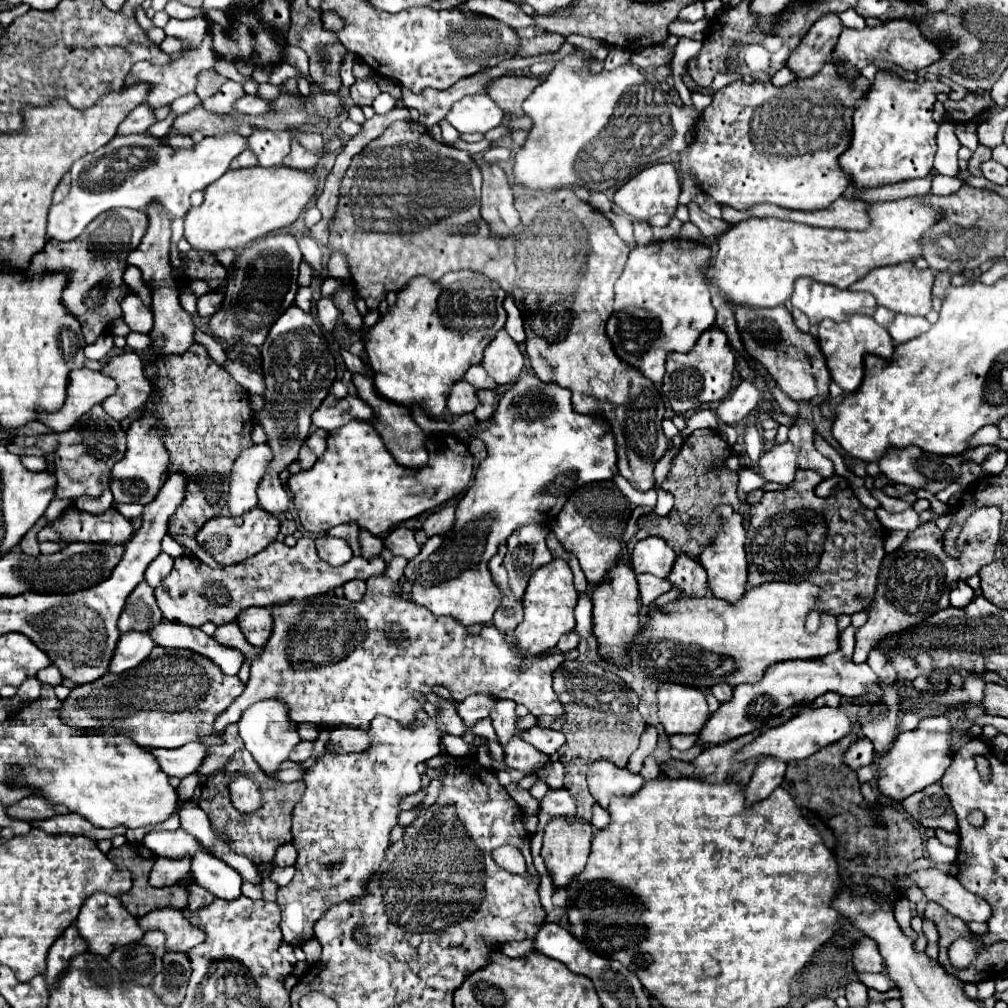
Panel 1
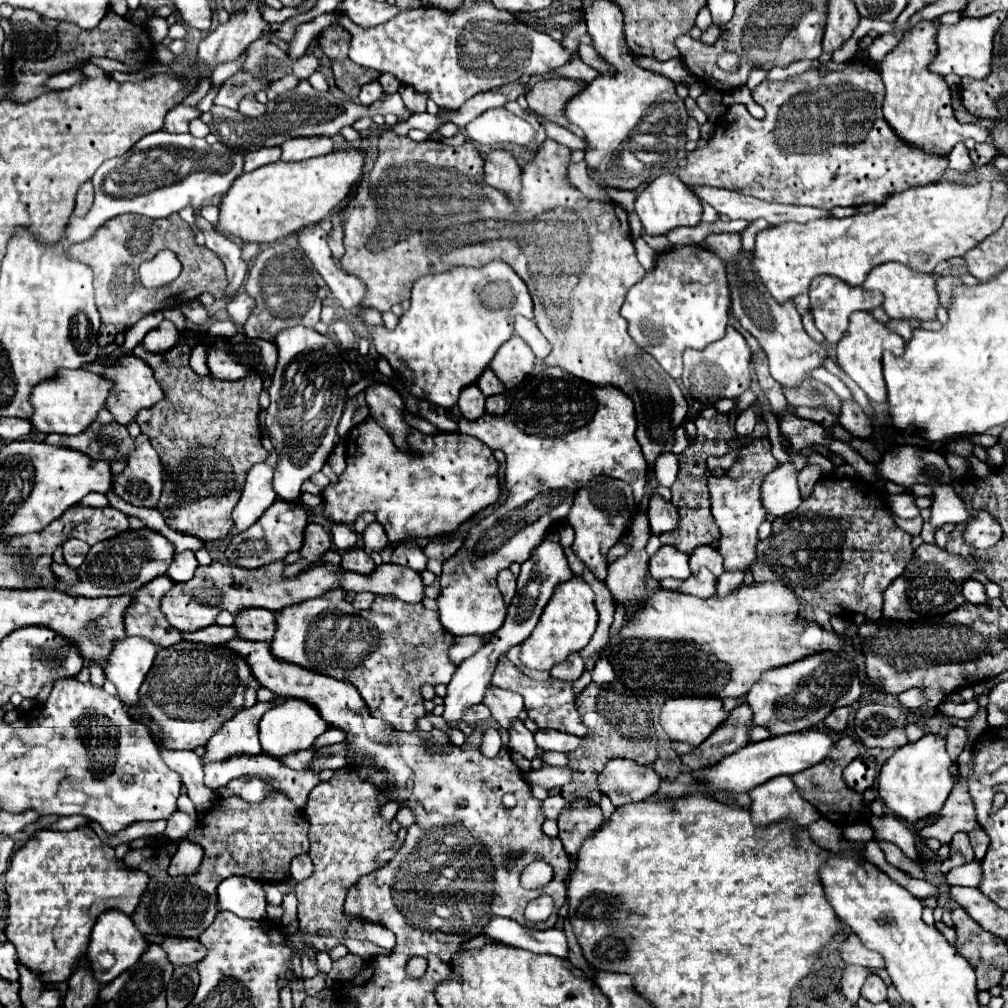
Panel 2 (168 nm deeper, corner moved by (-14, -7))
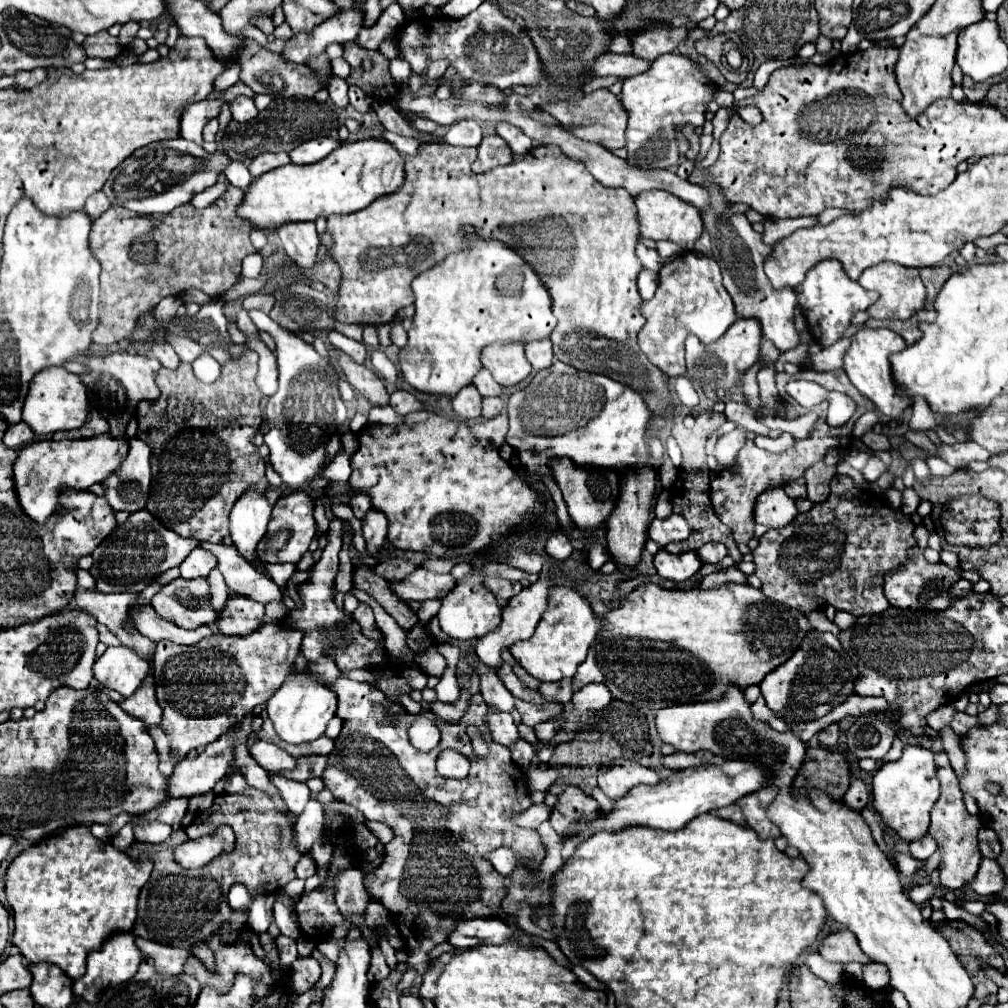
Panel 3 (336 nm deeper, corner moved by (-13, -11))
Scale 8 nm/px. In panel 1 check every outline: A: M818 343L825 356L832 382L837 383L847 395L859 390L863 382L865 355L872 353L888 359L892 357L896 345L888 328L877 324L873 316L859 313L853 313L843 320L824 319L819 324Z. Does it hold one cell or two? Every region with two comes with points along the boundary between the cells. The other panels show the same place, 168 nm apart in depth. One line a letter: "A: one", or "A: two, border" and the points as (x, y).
A: one

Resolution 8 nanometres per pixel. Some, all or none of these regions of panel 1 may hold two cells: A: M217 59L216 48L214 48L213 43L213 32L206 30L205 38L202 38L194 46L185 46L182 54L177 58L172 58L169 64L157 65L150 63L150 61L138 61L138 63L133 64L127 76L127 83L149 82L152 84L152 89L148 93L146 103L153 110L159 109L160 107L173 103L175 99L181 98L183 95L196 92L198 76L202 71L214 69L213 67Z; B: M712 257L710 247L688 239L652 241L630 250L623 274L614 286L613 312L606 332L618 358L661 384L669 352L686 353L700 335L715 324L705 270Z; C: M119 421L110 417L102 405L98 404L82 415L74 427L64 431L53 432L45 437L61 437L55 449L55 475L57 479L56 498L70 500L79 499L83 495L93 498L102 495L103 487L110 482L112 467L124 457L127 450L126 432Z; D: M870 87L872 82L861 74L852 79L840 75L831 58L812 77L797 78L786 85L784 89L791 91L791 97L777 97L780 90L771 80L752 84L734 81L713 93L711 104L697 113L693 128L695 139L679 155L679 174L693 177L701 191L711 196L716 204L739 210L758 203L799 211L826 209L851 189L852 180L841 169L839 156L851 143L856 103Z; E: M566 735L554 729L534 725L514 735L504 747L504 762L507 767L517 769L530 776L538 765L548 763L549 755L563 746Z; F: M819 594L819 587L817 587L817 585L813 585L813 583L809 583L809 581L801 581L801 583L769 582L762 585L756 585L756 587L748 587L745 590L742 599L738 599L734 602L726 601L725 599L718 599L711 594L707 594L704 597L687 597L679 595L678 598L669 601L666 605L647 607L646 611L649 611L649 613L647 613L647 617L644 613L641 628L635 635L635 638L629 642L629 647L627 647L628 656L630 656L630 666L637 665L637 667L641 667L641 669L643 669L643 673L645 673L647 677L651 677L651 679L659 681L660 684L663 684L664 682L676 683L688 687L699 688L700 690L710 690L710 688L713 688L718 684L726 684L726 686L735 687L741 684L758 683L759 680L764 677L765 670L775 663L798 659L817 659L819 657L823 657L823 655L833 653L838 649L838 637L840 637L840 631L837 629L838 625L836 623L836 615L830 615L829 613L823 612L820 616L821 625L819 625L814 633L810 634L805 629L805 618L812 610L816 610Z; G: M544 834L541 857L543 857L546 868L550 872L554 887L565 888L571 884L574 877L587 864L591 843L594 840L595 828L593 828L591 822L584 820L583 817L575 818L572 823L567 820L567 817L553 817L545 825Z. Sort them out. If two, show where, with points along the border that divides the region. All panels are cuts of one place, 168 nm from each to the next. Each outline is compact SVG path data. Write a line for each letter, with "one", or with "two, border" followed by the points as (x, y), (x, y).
A: one
B: one
C: one
D: one
E: two, border (519, 735), (539, 751), (548, 755)
F: one
G: one

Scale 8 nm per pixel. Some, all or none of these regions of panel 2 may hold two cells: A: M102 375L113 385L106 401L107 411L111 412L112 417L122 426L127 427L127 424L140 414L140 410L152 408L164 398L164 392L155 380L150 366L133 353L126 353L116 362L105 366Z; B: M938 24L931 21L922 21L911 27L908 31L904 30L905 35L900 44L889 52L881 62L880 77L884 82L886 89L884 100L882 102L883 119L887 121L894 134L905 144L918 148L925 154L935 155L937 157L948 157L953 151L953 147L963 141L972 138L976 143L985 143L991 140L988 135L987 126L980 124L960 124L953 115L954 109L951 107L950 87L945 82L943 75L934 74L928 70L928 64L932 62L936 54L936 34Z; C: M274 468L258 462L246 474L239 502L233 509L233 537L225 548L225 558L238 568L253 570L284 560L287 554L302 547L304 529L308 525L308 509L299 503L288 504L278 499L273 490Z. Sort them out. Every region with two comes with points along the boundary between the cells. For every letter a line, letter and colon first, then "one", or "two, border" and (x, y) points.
A: one
B: one
C: two, border (277, 498), (246, 529), (235, 532)

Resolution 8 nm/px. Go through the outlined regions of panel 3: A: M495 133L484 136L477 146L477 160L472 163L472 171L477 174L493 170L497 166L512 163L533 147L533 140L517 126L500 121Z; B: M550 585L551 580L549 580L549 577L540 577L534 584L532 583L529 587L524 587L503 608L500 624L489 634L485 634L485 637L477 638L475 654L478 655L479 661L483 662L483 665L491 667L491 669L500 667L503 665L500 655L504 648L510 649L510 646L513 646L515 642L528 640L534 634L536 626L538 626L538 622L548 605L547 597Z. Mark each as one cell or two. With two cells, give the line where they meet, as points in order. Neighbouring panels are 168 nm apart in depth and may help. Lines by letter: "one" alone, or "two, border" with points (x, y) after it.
A: two, border (495, 134), (499, 135), (507, 143), (509, 150), (515, 156)
B: one

